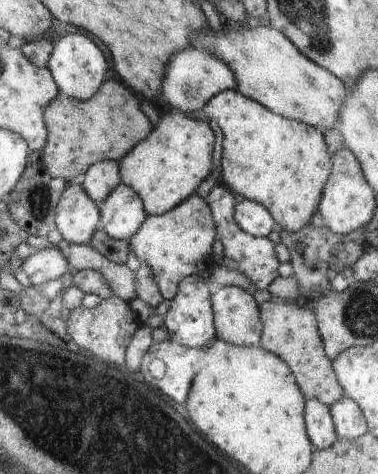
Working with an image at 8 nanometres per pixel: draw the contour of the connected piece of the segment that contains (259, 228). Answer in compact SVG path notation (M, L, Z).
M237 198L233 216L240 229L254 237L267 237L271 231L277 229L269 211L263 205L249 199Z

